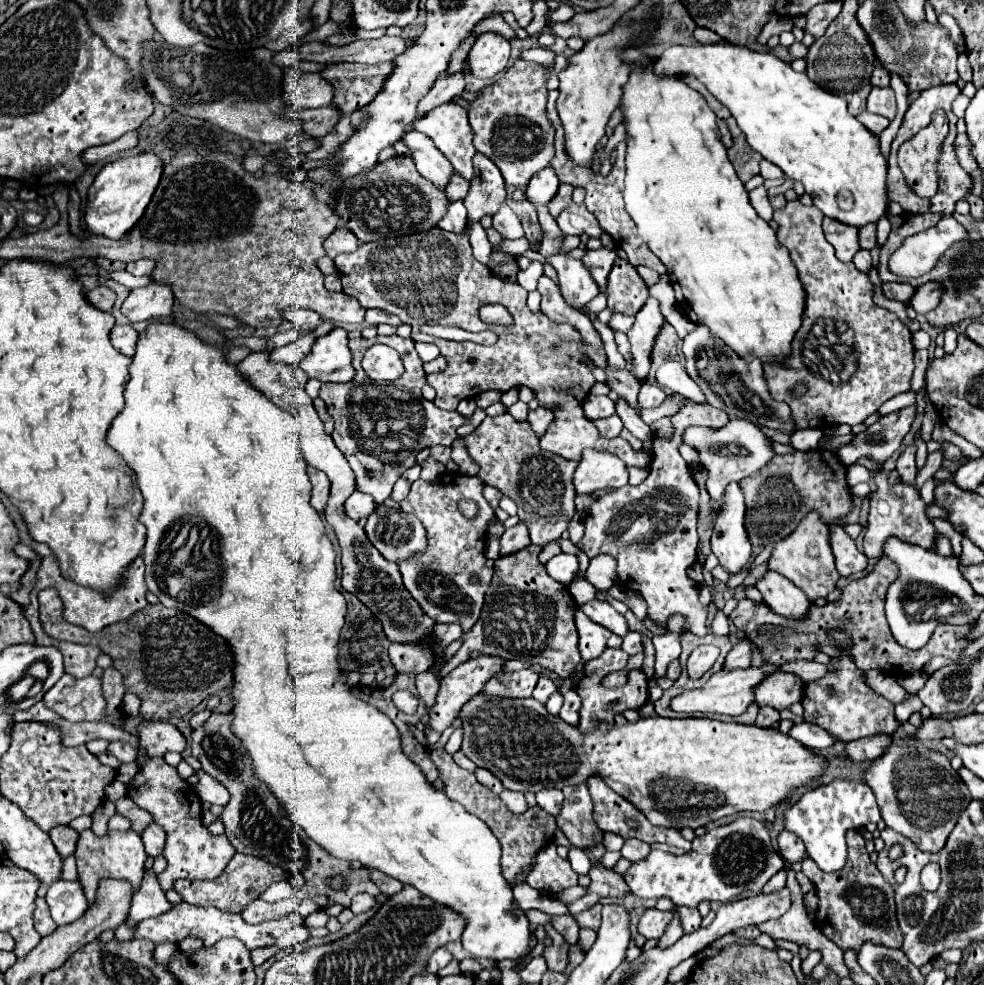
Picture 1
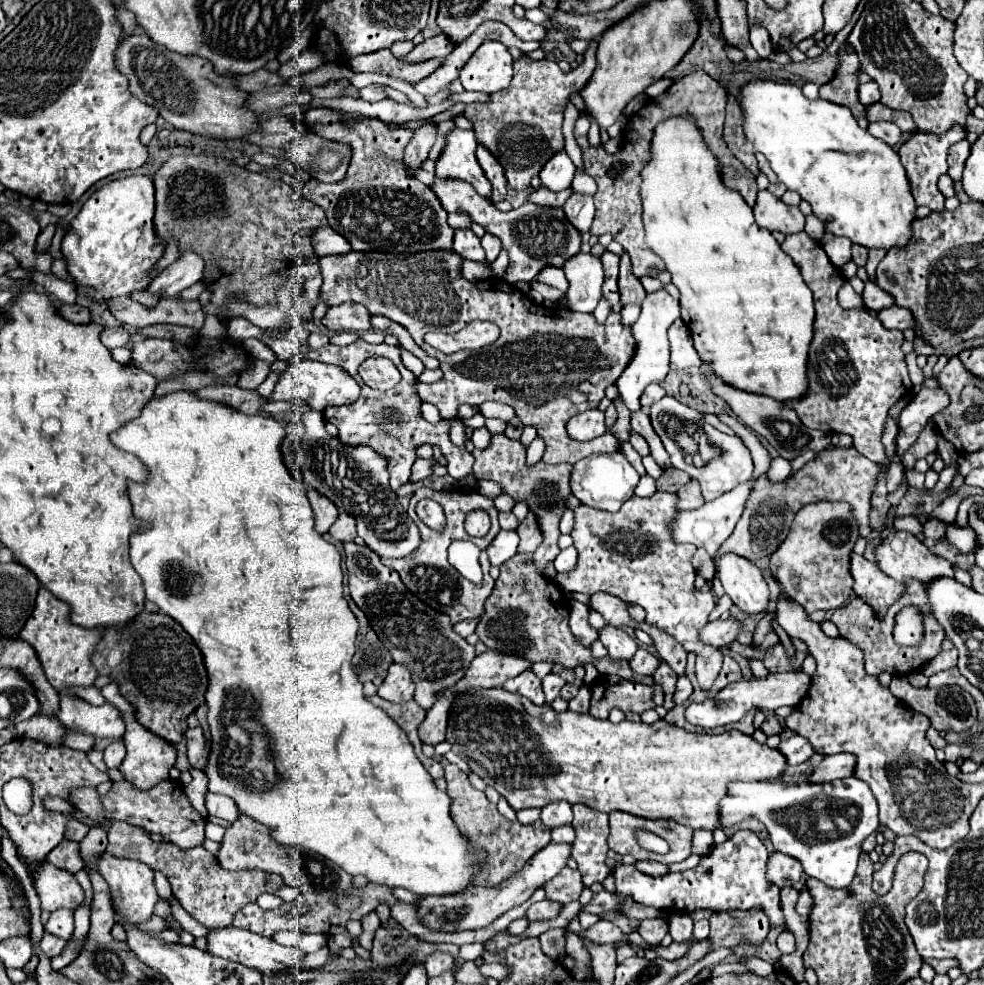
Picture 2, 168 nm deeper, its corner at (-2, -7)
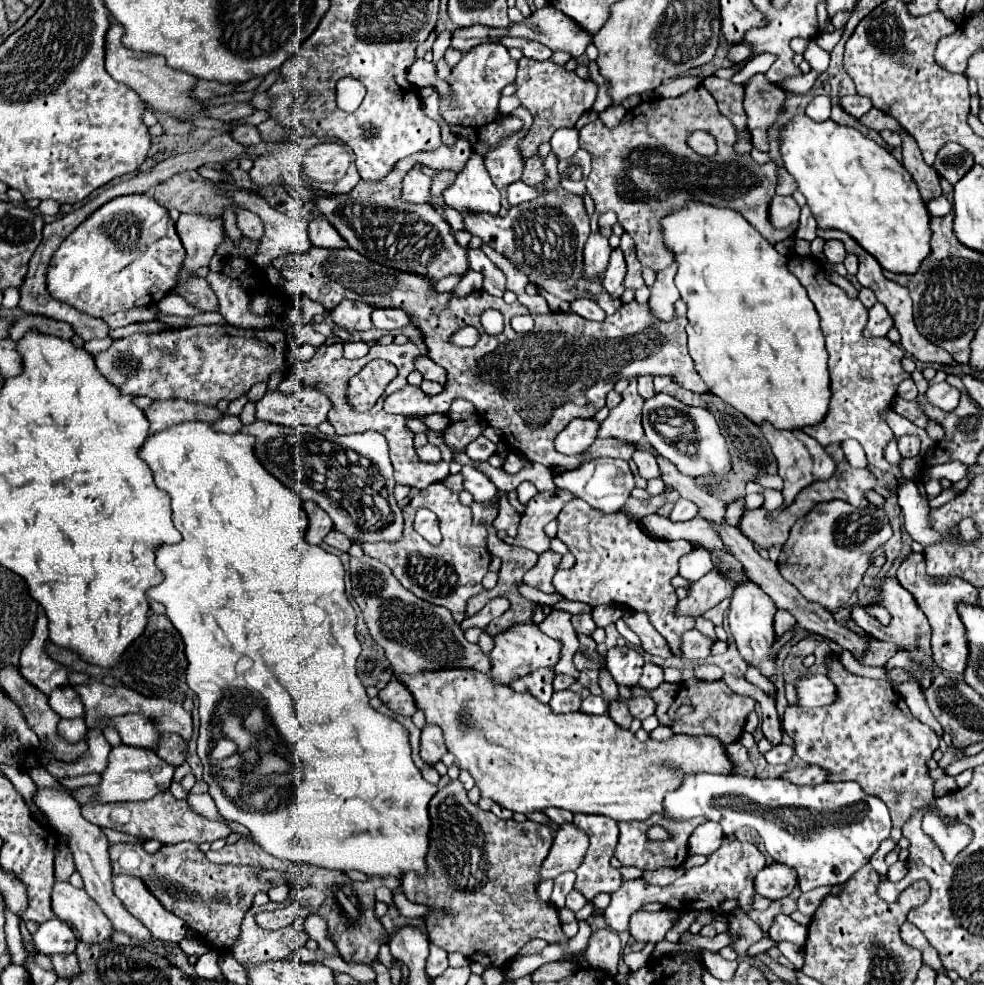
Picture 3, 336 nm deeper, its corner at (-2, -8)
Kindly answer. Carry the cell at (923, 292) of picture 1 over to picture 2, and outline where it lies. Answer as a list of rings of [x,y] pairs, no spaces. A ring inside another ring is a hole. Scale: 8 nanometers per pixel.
[[[888,307],[888,309],[882,309],[878,319],[882,319],[884,327],[894,327],[894,329],[900,329],[900,331],[906,331],[910,327],[914,327],[914,315],[910,309],[906,307]]]

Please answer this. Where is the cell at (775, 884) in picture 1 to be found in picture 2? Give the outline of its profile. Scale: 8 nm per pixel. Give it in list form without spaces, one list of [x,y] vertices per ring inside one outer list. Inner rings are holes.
[[[758,909],[750,919],[734,919],[728,913],[712,913],[710,939],[716,947],[736,947],[740,943],[760,943],[768,935],[770,923],[764,909]]]

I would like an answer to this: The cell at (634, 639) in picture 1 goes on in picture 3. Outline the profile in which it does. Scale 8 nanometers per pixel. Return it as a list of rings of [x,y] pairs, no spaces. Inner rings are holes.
[[[644,664],[644,672],[642,672],[642,678],[640,678],[640,686],[644,690],[654,690],[658,688],[660,684],[664,682],[664,674],[662,674],[662,668],[656,666],[656,664]]]

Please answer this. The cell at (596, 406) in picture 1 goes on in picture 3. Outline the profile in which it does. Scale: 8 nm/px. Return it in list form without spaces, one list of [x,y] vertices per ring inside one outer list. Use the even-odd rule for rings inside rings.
[[[572,420],[554,440],[554,448],[560,454],[582,454],[586,448],[590,448],[590,444],[596,440],[596,432],[598,432],[598,422],[596,420]]]

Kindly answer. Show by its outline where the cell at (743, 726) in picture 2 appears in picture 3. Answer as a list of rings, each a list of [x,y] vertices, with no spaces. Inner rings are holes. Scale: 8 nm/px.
[[[693,677],[680,684],[678,694],[676,694],[674,704],[670,706],[668,714],[674,716],[674,714],[676,714],[676,708],[680,708],[682,704],[692,704],[692,706],[694,706],[694,712],[688,714],[688,716],[682,716],[682,718],[672,726],[672,730],[674,730],[676,734],[714,736],[714,738],[718,738],[722,744],[730,744],[730,742],[736,742],[736,740],[740,738],[740,734],[742,734],[742,730],[744,730],[744,724],[746,724],[746,716],[754,710],[756,700],[734,694],[734,692],[726,686],[726,682],[722,682],[722,680],[704,682]]]

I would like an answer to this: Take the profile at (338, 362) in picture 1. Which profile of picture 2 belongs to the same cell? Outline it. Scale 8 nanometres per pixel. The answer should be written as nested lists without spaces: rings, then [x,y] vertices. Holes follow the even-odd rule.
[[[300,361],[290,365],[282,375],[280,381],[270,395],[272,401],[296,401],[296,403],[310,403],[314,411],[324,411],[328,405],[344,405],[354,403],[360,395],[360,385],[356,379],[338,365],[322,363],[322,361]]]

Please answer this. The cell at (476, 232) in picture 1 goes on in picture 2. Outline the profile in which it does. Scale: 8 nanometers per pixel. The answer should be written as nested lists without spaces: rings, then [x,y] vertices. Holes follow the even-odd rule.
[[[452,127],[444,133],[444,147],[436,159],[438,177],[460,177],[468,181],[478,195],[490,197],[490,181],[476,161],[476,137],[472,129]]]

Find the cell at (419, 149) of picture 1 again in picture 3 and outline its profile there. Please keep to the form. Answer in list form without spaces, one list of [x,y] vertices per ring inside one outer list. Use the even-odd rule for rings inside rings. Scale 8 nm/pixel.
[[[534,154],[526,160],[522,182],[538,184],[538,198],[522,202],[508,210],[506,218],[500,216],[466,216],[464,224],[470,234],[480,236],[484,244],[506,256],[522,270],[532,284],[548,290],[550,294],[574,302],[576,298],[596,298],[604,292],[602,280],[586,280],[584,276],[584,244],[590,234],[590,218],[580,196],[566,192],[564,188],[544,190],[542,182],[546,180],[546,168],[540,154]]]

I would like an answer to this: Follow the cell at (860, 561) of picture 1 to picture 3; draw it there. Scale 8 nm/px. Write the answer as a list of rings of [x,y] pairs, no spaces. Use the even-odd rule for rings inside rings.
[[[886,578],[884,584],[880,586],[880,600],[878,604],[882,604],[890,614],[892,614],[892,622],[888,626],[882,626],[878,620],[874,620],[872,616],[868,616],[866,608],[858,606],[852,610],[852,620],[870,636],[874,636],[876,640],[882,642],[890,642],[894,646],[898,646],[900,650],[908,650],[912,662],[918,666],[918,670],[912,670],[910,678],[916,680],[920,684],[922,690],[926,690],[934,676],[930,674],[930,668],[934,664],[932,660],[932,648],[930,648],[930,624],[926,624],[926,616],[922,616],[922,610],[918,608],[918,604],[914,604],[914,600],[910,600],[910,592],[906,592],[896,578]]]

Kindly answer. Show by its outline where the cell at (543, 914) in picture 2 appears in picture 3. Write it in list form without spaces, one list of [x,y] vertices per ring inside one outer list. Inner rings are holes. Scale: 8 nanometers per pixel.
[[[454,780],[438,790],[430,800],[430,842],[426,854],[426,874],[418,876],[416,872],[406,872],[402,878],[406,898],[430,908],[426,914],[430,942],[438,944],[446,952],[460,952],[470,962],[478,962],[484,968],[504,968],[510,960],[514,960],[518,950],[534,938],[542,938],[548,944],[560,944],[562,940],[568,940],[562,932],[558,908],[538,898],[540,866],[546,860],[552,842],[554,836],[544,824],[530,820],[522,824],[514,820],[502,820],[492,812],[484,812],[478,804],[472,804],[460,780]]]

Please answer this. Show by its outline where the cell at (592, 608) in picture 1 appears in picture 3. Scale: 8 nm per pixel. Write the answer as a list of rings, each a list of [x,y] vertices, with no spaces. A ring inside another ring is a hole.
[[[616,646],[608,652],[606,658],[606,668],[610,670],[612,678],[616,680],[618,686],[626,686],[626,688],[638,686],[642,666],[644,666],[642,654],[630,646]]]

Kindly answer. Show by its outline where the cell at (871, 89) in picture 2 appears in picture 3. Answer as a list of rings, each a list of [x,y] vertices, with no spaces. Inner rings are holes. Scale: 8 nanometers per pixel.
[[[854,94],[854,96],[840,98],[840,106],[842,106],[842,110],[848,112],[850,116],[860,118],[860,116],[864,116],[864,114],[872,108],[872,102],[870,102],[870,98],[866,98],[866,96]]]

